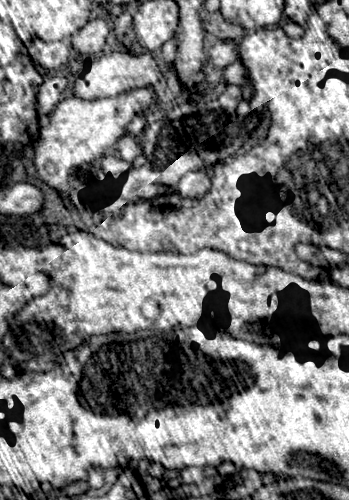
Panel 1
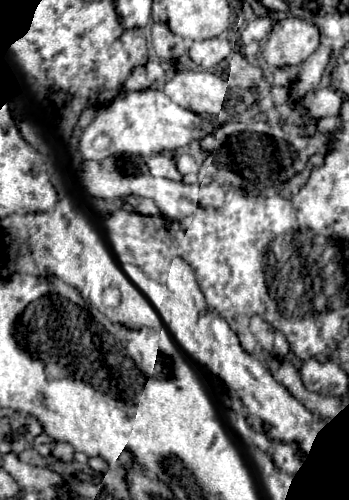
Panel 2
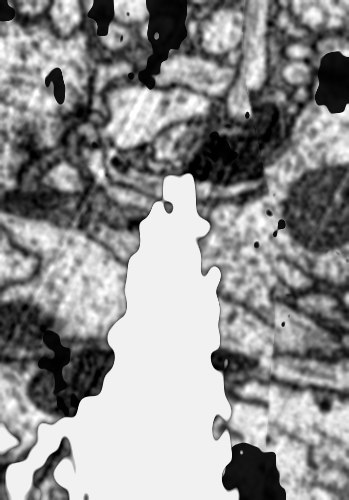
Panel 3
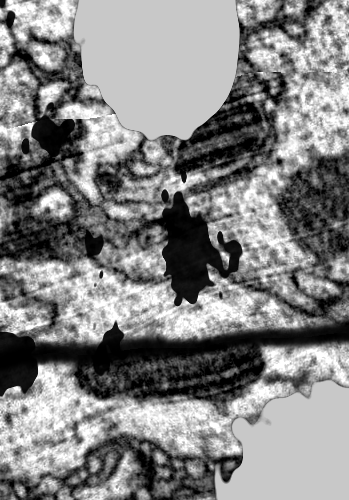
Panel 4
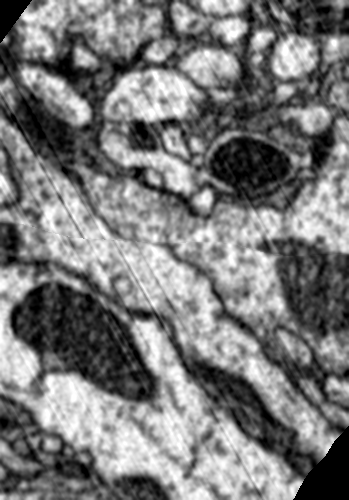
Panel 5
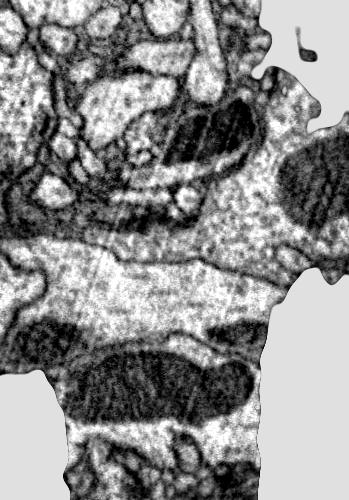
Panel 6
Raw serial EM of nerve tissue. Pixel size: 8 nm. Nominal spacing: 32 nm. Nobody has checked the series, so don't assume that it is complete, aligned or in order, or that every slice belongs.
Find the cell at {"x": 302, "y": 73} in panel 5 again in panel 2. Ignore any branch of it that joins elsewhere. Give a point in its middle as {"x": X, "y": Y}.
{"x": 292, "y": 42}

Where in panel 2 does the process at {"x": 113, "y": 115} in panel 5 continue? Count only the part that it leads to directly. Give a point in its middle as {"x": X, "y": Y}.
{"x": 146, "y": 123}

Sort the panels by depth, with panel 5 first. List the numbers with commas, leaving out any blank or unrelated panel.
5, 2, 1, 4, 3, 6

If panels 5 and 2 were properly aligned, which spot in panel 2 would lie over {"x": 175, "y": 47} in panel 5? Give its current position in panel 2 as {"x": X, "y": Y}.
{"x": 156, "y": 73}

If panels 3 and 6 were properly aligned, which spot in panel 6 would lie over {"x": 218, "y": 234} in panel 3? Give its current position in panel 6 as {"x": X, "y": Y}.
{"x": 210, "y": 210}

